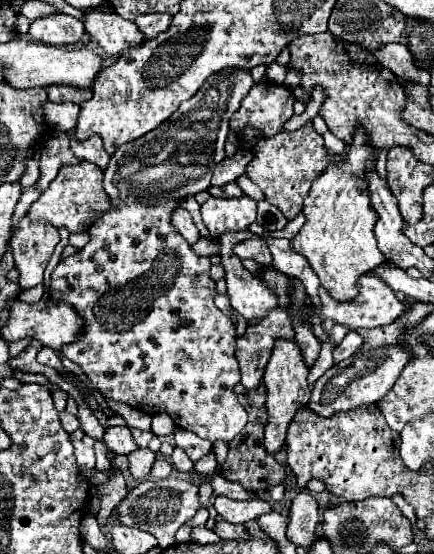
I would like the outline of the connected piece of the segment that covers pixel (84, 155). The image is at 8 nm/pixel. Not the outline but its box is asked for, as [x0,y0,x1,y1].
[67,130,111,172]

